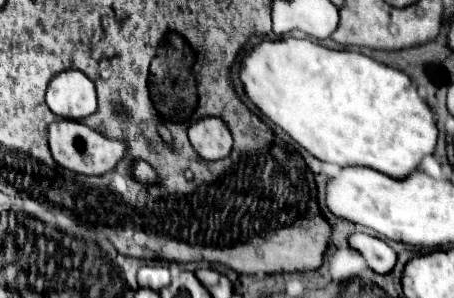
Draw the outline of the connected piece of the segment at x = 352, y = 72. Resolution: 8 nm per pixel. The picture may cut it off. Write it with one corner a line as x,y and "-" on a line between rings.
309,39
261,41
241,61
241,85
249,101
263,119
279,125
295,143
319,161
335,165
363,165
387,173
389,177
407,177
415,171
425,155
431,155
437,143
435,115
419,97
411,79
371,57
355,51
335,51

